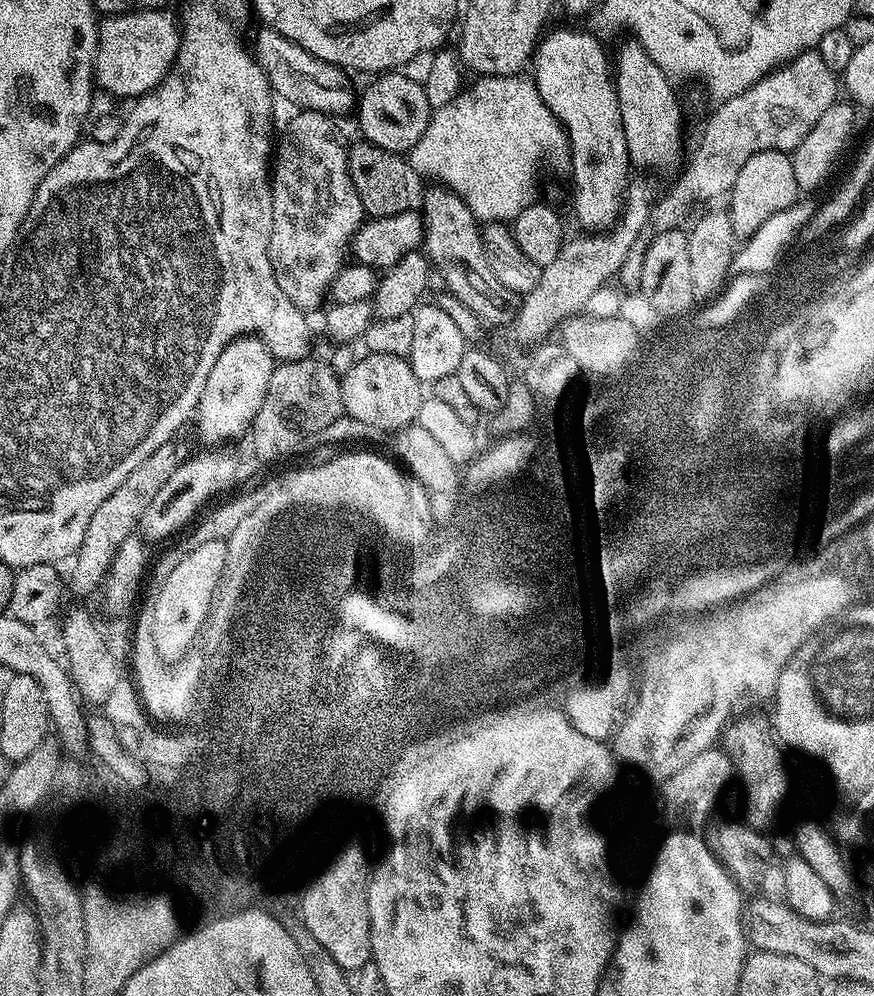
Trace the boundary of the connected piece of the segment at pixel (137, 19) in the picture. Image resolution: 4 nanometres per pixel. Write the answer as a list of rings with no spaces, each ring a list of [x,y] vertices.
[[[141,8],[105,15],[98,24],[95,83],[101,89],[112,92],[116,98],[139,98],[164,80],[179,49],[177,17],[172,17],[164,8]]]

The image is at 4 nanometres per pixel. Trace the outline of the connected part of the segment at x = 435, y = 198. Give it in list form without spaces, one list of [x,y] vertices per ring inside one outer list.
[[[432,186],[432,189],[424,196],[424,242],[423,251],[426,253],[431,267],[444,279],[444,284],[456,295],[456,300],[471,315],[477,316],[485,325],[504,324],[511,325],[516,311],[520,309],[521,297],[502,286],[491,274],[491,266],[484,259],[484,245],[481,243],[481,229],[478,227],[476,215],[466,206],[466,202],[457,192],[443,186]]]

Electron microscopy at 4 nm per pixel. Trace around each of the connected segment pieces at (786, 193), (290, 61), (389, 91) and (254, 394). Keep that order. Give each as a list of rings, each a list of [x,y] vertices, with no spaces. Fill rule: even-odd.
[[[766,150],[754,154],[754,158],[748,159],[746,166],[738,170],[738,178],[734,178],[734,186],[726,200],[730,226],[737,241],[748,241],[767,219],[795,203],[799,192],[800,187],[794,178],[794,166],[789,153]]]
[[[264,26],[261,32],[256,36],[256,48],[254,44],[254,55],[262,66],[262,70],[266,74],[269,84],[272,85],[273,93],[277,97],[280,96],[284,100],[289,100],[295,107],[300,110],[310,112],[326,112],[329,114],[337,114],[336,112],[353,111],[354,108],[354,92],[352,96],[352,84],[349,73],[345,69],[339,68],[336,64],[330,62],[322,62],[322,58],[314,58],[314,54],[310,54],[302,45],[296,44],[293,40],[288,40],[282,34],[278,34],[274,29]]]
[[[393,70],[377,75],[376,80],[364,93],[358,96],[358,112],[360,108],[360,133],[365,140],[374,146],[382,146],[382,150],[411,153],[413,146],[422,138],[433,108],[426,102],[426,90],[419,79],[407,76],[407,71]]]
[[[240,336],[237,340],[231,340],[226,350],[218,354],[218,362],[214,362],[210,378],[206,378],[200,404],[194,413],[194,424],[200,427],[201,434],[225,436],[228,440],[242,435],[243,432],[245,435],[262,406],[262,398],[266,398],[266,386],[270,386],[273,367],[274,357],[257,337]]]

